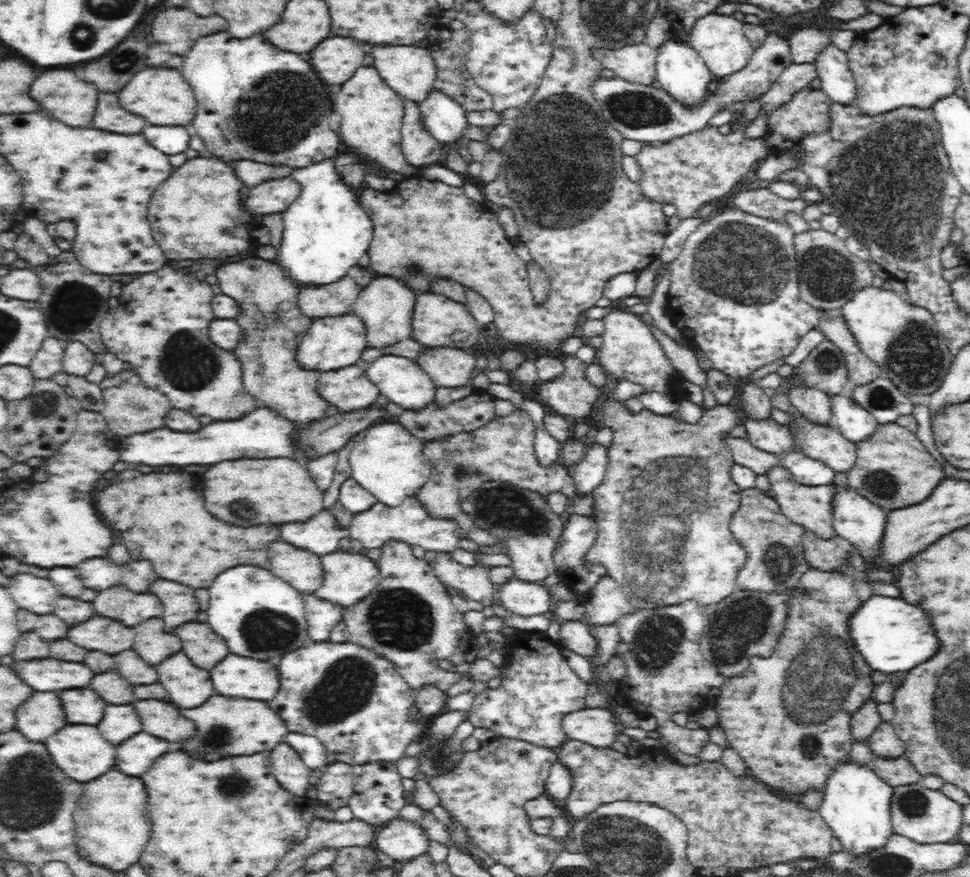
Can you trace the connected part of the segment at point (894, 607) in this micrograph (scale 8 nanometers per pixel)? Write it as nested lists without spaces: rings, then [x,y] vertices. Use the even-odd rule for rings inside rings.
[[[872,595],[848,616],[846,635],[867,667],[887,676],[898,672],[905,674],[918,663],[929,660],[938,649],[926,613],[900,597]]]

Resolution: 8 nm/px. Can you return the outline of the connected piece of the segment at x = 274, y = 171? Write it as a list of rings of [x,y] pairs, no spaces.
[[[250,160],[233,162],[230,168],[233,168],[233,174],[238,176],[237,180],[244,182],[244,186],[248,188],[268,181],[287,179],[292,172],[290,168],[258,164]]]

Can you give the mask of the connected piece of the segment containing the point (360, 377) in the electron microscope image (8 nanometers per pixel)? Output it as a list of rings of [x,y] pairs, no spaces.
[[[356,365],[320,374],[317,391],[324,401],[336,406],[340,413],[368,410],[376,404],[381,393],[368,380],[365,371]]]

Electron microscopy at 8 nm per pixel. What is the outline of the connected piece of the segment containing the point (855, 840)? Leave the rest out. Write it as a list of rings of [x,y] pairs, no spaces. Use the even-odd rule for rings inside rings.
[[[851,756],[834,760],[828,773],[819,811],[833,828],[835,836],[841,839],[843,848],[862,854],[870,848],[882,846],[893,832],[891,804],[895,788],[868,764],[858,762]]]

